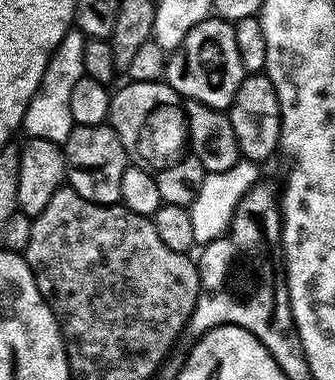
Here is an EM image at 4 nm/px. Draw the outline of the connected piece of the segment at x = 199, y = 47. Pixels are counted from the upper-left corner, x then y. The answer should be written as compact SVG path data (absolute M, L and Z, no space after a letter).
M210 16L197 23L185 35L181 46L183 53L183 74L170 78L180 98L187 101L200 101L214 109L230 110L237 87L244 79L245 70L241 63L241 51L237 51L235 26L222 17Z

